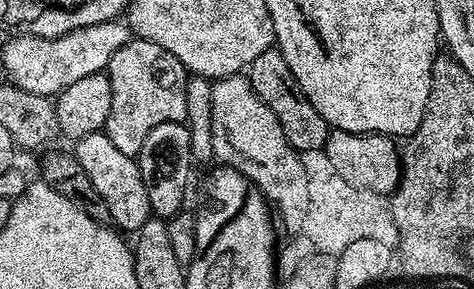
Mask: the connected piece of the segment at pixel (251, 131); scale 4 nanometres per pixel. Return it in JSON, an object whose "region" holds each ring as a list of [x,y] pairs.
{"region":[[[246,75],[224,76],[222,80],[211,85],[212,100],[212,150],[214,159],[220,165],[237,170],[246,180],[251,181],[258,191],[263,193],[263,199],[273,209],[274,215],[283,219],[283,224],[289,230],[299,230],[304,227],[309,210],[309,180],[306,178],[305,166],[302,165],[300,153],[285,138],[281,130],[281,122],[277,122],[277,114],[261,102],[261,98],[253,90],[250,79]]]}

